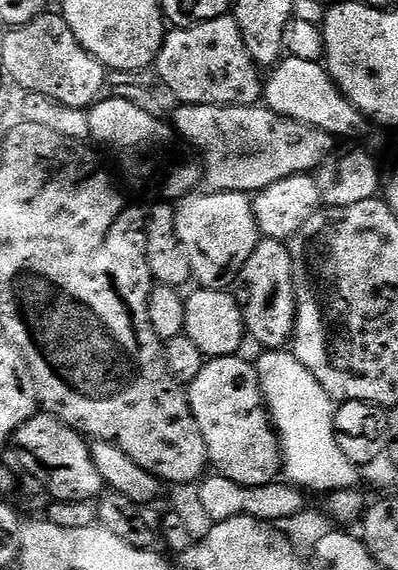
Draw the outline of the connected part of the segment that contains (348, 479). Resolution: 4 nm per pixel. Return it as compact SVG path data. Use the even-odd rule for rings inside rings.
M285 349L267 350L261 355L263 358L256 362L266 409L270 411L270 421L278 432L282 448L285 481L306 492L333 492L357 487L360 481L359 467L348 460L348 456L340 452L340 444L336 444L334 399L324 392L324 388L320 388L320 380L316 380L316 376L312 376L312 372L300 364L297 353L286 353Z

